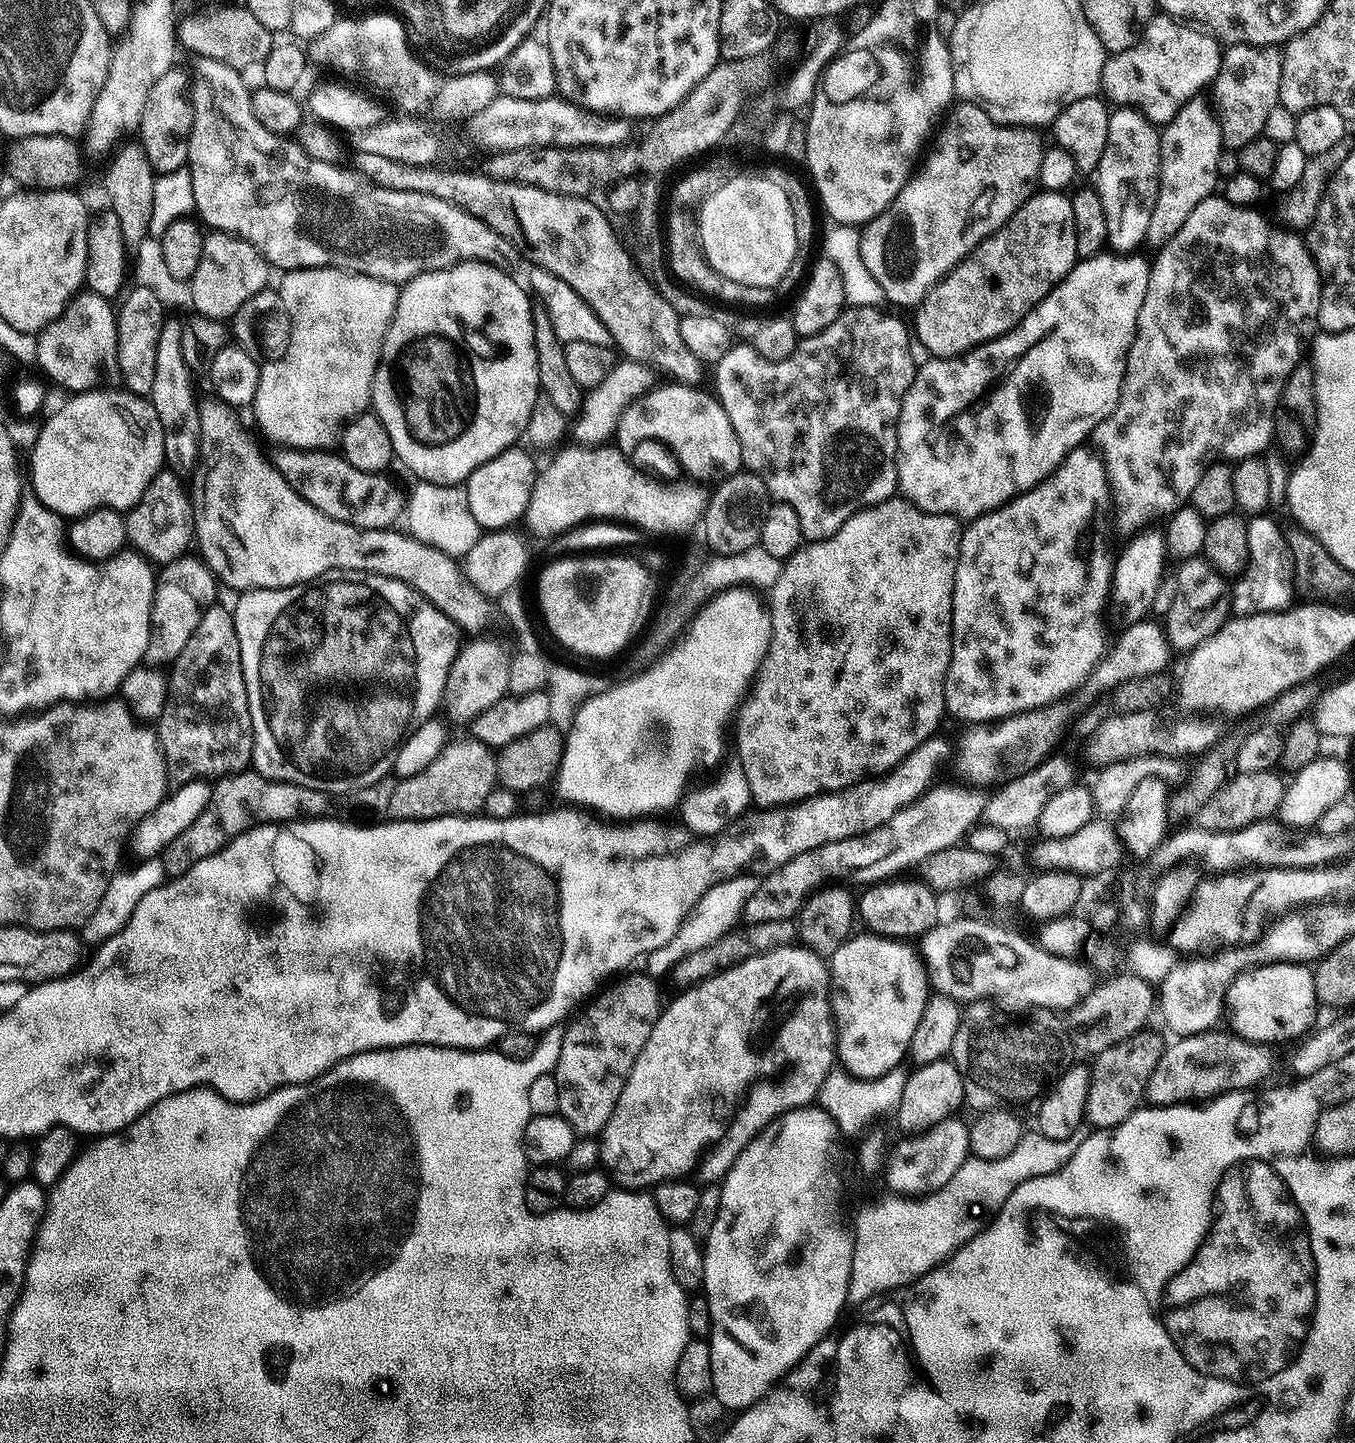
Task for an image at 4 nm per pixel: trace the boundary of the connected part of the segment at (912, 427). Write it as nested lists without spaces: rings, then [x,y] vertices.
[[[1105,250],[1099,256],[1077,259],[1066,278],[1042,298],[1042,312],[1048,308],[1052,312],[1052,330],[1024,348],[1018,356],[1010,358],[990,378],[990,400],[978,416],[978,430],[972,432],[978,438],[968,438],[968,450],[928,452],[928,440],[924,436],[932,428],[930,410],[934,400],[938,400],[938,378],[944,378],[944,359],[925,359],[925,364],[923,361],[917,367],[910,390],[906,390],[900,421],[896,424],[899,495],[923,512],[946,514],[961,522],[971,522],[1001,508],[1007,500],[1021,496],[1052,475],[1066,454],[1081,447],[1091,437],[1098,422],[1108,419],[1118,406],[1128,351],[1136,333],[1138,310],[1142,310],[1142,298],[1146,298],[1149,271],[1149,261],[1144,261],[1140,254],[1113,254]]]

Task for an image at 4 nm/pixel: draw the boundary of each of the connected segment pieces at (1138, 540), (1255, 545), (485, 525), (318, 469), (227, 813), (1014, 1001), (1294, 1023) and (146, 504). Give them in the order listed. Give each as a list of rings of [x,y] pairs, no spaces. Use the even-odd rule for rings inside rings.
[[[1146,530],[1131,537],[1132,540],[1117,555],[1112,570],[1112,589],[1108,592],[1106,620],[1116,630],[1134,626],[1149,615],[1152,603],[1160,592],[1160,583],[1164,580],[1164,534],[1160,530]]]
[[[1261,514],[1259,516],[1251,517],[1251,519],[1248,520],[1248,562],[1244,566],[1244,571],[1240,573],[1238,579],[1235,583],[1233,583],[1237,584],[1234,586],[1232,584],[1230,588],[1231,611],[1235,613],[1235,615],[1249,616],[1250,614],[1258,614],[1259,612],[1283,612],[1285,608],[1293,607],[1294,599],[1292,600],[1292,592],[1294,596],[1294,571],[1292,564],[1292,553],[1288,551],[1288,542],[1286,539],[1285,529],[1283,527],[1280,529],[1270,517],[1271,515]]]
[[[520,446],[508,448],[502,454],[490,458],[478,470],[469,474],[466,489],[469,496],[470,511],[484,530],[508,530],[515,520],[519,521],[528,509],[530,494],[536,485],[538,464],[532,461],[531,451],[523,452]]]
[[[287,448],[277,452],[280,453],[274,456],[274,463],[286,482],[302,499],[330,518],[354,527],[391,529],[395,520],[405,515],[406,492],[394,481],[387,480],[387,475],[358,470],[328,450]]]
[[[255,770],[222,776],[212,784],[210,802],[202,814],[198,814],[198,818],[194,818],[194,822],[190,822],[190,826],[186,826],[186,830],[182,830],[182,834],[178,834],[178,838],[174,838],[174,842],[164,848],[164,875],[175,878],[186,874],[186,870],[202,862],[202,858],[210,858],[231,840],[259,824],[286,824],[290,820],[323,817],[327,813],[324,811],[328,808],[328,800],[325,793],[310,786],[267,780]]]
[[[945,919],[919,937],[918,955],[933,993],[949,996],[957,1002],[1001,1000],[1012,1010],[1067,1010],[1093,988],[1094,972],[1087,963],[1050,954],[1035,939],[1027,940],[1022,933],[1011,932],[1003,923],[975,919]]]
[[[1304,962],[1262,964],[1241,972],[1234,978],[1226,997],[1226,1020],[1232,1023],[1231,1031],[1244,1040],[1269,1046],[1307,1037],[1317,1023],[1318,1001],[1312,974],[1313,969]]]
[[[161,470],[152,479],[150,486],[138,498],[138,502],[127,509],[124,525],[128,535],[127,543],[139,552],[145,560],[156,566],[163,566],[171,560],[179,560],[193,547],[195,537],[192,497],[179,475],[171,470]]]

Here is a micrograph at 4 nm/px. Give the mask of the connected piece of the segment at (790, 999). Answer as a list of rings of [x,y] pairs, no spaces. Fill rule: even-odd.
[[[787,946],[783,948],[774,948],[759,955],[752,956],[748,960],[742,961],[740,964],[735,964],[731,968],[724,971],[718,971],[715,975],[706,980],[701,980],[695,987],[685,988],[672,1001],[663,1005],[660,1017],[654,1022],[654,1030],[650,1030],[650,1038],[646,1038],[646,1046],[642,1046],[642,1054],[638,1054],[638,1058],[634,1062],[634,1066],[630,1070],[630,1074],[626,1078],[626,1086],[622,1090],[622,1094],[618,1098],[618,1102],[614,1106],[614,1114],[610,1114],[610,1122],[606,1122],[604,1131],[598,1137],[600,1145],[600,1164],[603,1171],[607,1172],[611,1183],[619,1186],[624,1190],[652,1190],[657,1184],[664,1183],[665,1180],[678,1180],[681,1178],[691,1177],[691,1172],[696,1171],[695,1179],[700,1182],[720,1182],[723,1181],[724,1175],[730,1170],[730,1166],[738,1158],[738,1154],[742,1154],[742,1150],[753,1138],[760,1133],[763,1128],[771,1122],[771,1120],[779,1120],[782,1114],[786,1114],[795,1108],[807,1108],[817,1099],[819,1088],[823,1084],[828,1072],[834,1068],[836,1060],[836,1029],[832,1022],[832,1002],[830,999],[830,968],[826,963],[825,957],[817,955],[816,952],[810,951],[809,948],[803,946]]]

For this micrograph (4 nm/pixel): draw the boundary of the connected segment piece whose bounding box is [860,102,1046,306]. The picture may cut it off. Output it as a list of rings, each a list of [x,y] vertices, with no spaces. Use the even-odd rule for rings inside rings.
[[[960,102],[951,109],[943,117],[942,123],[939,125],[938,131],[935,133],[936,141],[927,149],[926,155],[923,157],[922,163],[908,177],[908,181],[902,186],[902,190],[898,190],[898,194],[890,202],[890,206],[886,206],[886,210],[882,210],[882,214],[878,214],[874,219],[863,225],[860,233],[860,245],[862,246],[862,258],[866,262],[866,267],[870,270],[870,274],[874,274],[874,279],[880,283],[884,291],[884,299],[890,305],[892,304],[912,304],[919,305],[920,301],[928,291],[934,287],[936,283],[942,279],[946,273],[956,264],[961,264],[967,256],[969,256],[975,248],[979,246],[988,236],[992,236],[1001,228],[1002,225],[1023,204],[1030,199],[1037,191],[1038,181],[1040,178],[1040,166],[1042,164],[1042,154],[1044,153],[1045,141],[1040,141],[1040,136],[1035,127],[1017,126],[1015,124],[1002,124],[999,120],[993,120],[989,109],[971,102]]]

